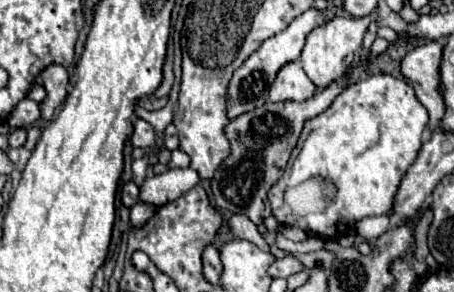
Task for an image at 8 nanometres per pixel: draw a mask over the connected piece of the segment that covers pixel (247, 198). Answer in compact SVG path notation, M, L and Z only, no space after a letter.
M349 74L341 76L339 80L331 82L325 88L317 88L315 96L303 102L265 102L261 108L255 108L251 112L245 112L237 118L233 118L225 126L225 136L231 146L231 154L217 166L213 178L211 178L211 192L219 208L229 210L233 214L243 214L251 222L261 224L263 220L263 198L267 196L269 188L281 178L287 160L299 140L299 134L303 130L303 122L307 118L313 118L315 114L321 114L335 96L347 86Z

